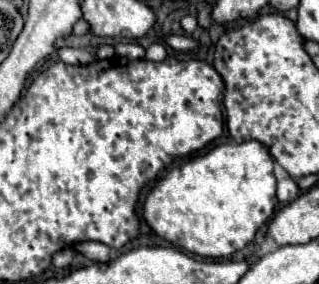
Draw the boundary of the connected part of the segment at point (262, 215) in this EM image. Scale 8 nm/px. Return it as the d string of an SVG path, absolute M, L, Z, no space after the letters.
M259 141L227 143L207 151L205 155L191 157L183 165L167 173L147 195L143 215L149 227L159 237L185 249L187 253L195 253L207 259L227 259L235 251L243 249L255 237L257 229L271 219L279 203L275 189L277 181L273 175L273 157L263 143Z

